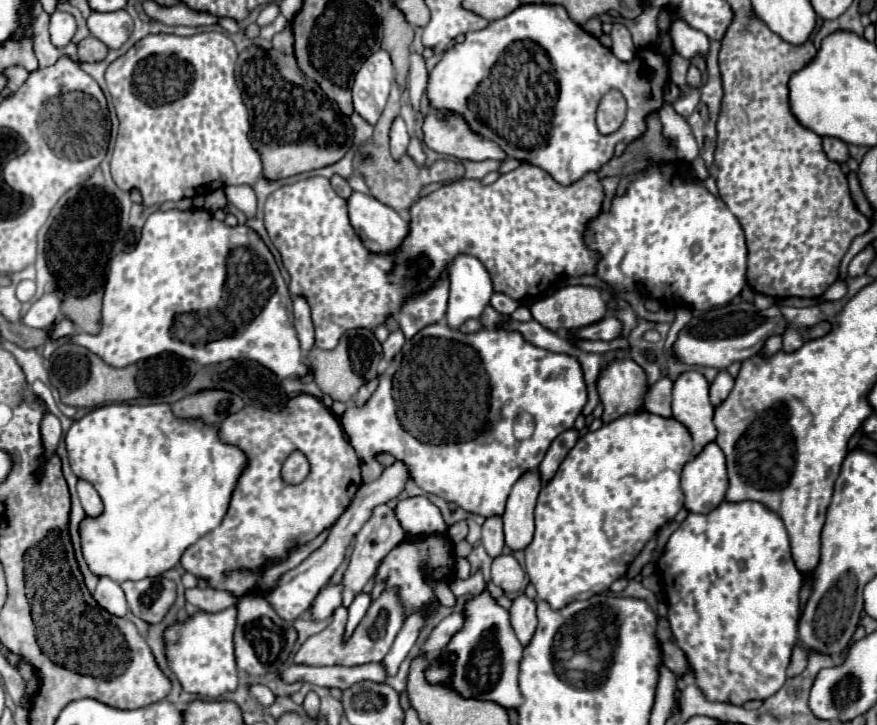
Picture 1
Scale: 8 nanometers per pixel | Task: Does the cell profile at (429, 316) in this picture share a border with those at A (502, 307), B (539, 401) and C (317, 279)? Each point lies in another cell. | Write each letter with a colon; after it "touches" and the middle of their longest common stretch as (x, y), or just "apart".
A: apart
B: touches (423, 328)
C: touches (416, 295)

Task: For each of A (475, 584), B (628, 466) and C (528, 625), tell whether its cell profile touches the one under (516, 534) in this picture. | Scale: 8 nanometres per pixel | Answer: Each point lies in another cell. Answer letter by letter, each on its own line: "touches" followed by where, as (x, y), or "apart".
A: apart
B: touches (534, 516)
C: apart

